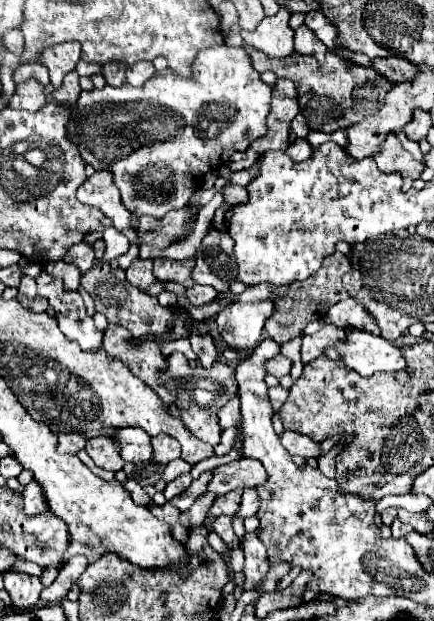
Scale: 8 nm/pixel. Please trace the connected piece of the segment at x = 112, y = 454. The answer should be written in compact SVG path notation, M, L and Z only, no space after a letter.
M92 437L86 441L86 451L92 457L94 465L106 471L120 471L124 467L124 461L118 453L118 447L114 445L114 441L110 441L110 437Z

